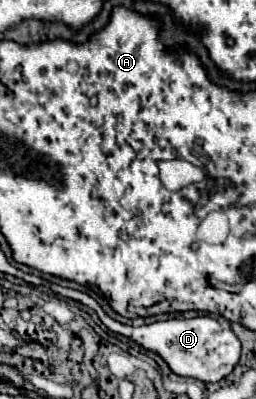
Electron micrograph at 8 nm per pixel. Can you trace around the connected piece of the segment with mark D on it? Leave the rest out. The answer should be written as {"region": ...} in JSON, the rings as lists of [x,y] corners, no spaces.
{"region":[[[56,284],[56,294],[62,296],[62,298],[76,300],[76,302],[92,308],[98,314],[98,318],[102,320],[102,324],[106,324],[108,330],[118,332],[118,334],[134,340],[136,344],[144,346],[146,350],[156,352],[158,356],[164,358],[166,364],[170,364],[172,372],[178,374],[178,376],[188,376],[188,378],[196,378],[196,380],[202,380],[202,382],[218,382],[224,376],[228,376],[240,360],[240,340],[234,336],[234,332],[230,328],[222,328],[216,318],[210,318],[210,316],[170,318],[170,320],[164,320],[164,322],[154,322],[154,324],[134,328],[134,326],[120,324],[118,320],[112,320],[100,308],[100,304],[94,298],[90,298],[88,294],[80,292],[80,290],[72,290],[72,288],[64,288],[64,286]]]}

